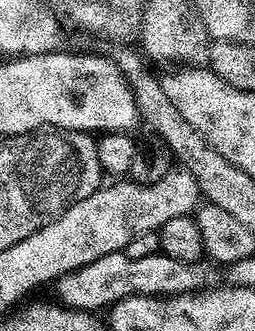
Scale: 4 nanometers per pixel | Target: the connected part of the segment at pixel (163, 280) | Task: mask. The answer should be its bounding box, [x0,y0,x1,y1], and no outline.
[53,251,197,312]

